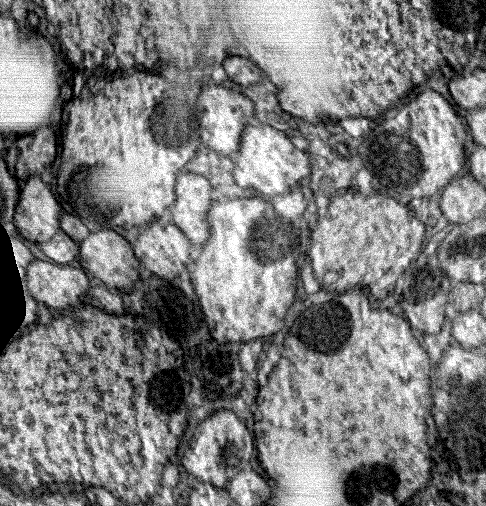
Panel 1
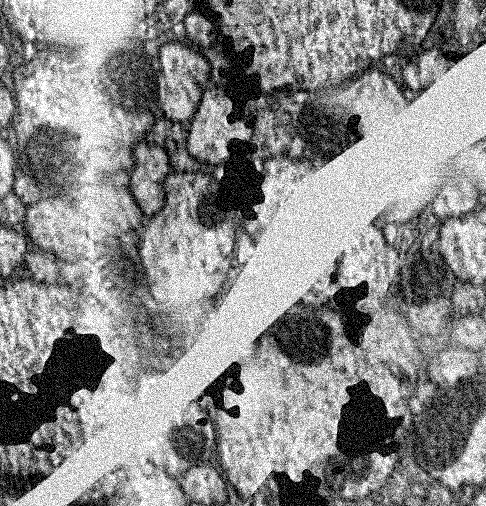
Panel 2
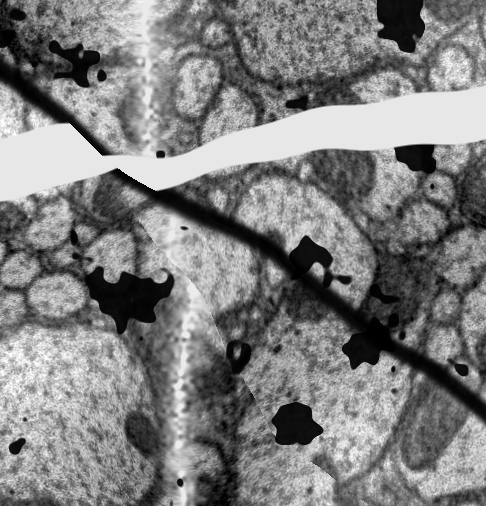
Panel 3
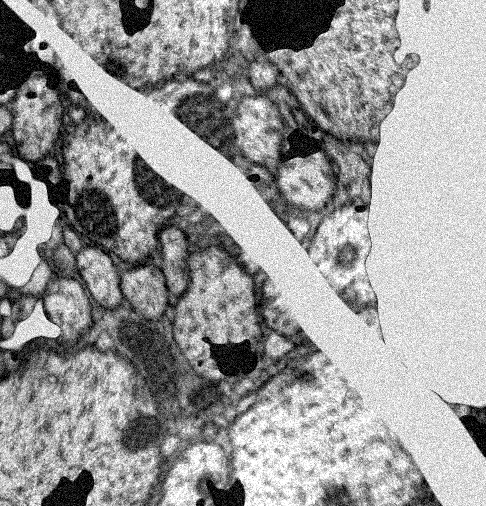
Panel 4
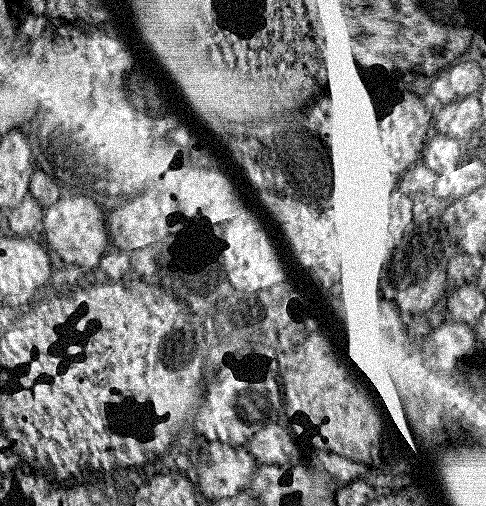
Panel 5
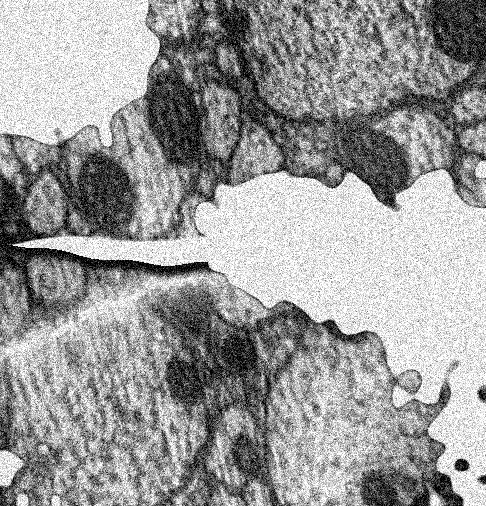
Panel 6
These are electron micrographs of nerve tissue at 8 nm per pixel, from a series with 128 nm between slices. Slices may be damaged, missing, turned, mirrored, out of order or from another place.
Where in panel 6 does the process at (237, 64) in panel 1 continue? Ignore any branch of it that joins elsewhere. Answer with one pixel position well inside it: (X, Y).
(229, 61)

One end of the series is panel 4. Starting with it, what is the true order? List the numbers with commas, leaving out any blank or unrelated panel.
4, 3, 6, 5, 2, 1

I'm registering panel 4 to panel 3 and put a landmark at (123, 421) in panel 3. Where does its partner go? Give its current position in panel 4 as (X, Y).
(127, 430)

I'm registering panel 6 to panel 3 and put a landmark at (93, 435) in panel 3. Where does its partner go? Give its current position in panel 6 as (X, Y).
(143, 425)

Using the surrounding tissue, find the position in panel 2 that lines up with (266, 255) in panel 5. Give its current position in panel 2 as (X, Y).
(186, 269)

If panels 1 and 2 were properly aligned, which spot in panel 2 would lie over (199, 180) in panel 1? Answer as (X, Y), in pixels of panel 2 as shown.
(156, 145)

